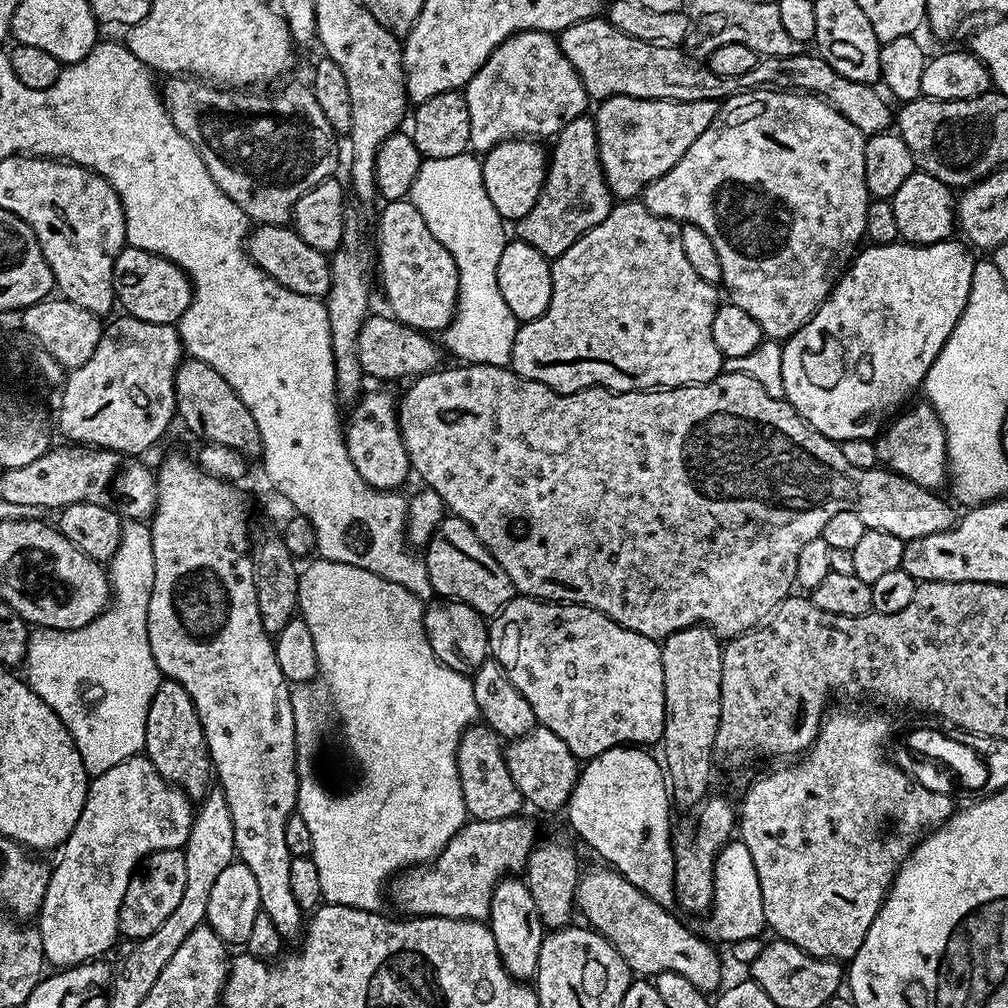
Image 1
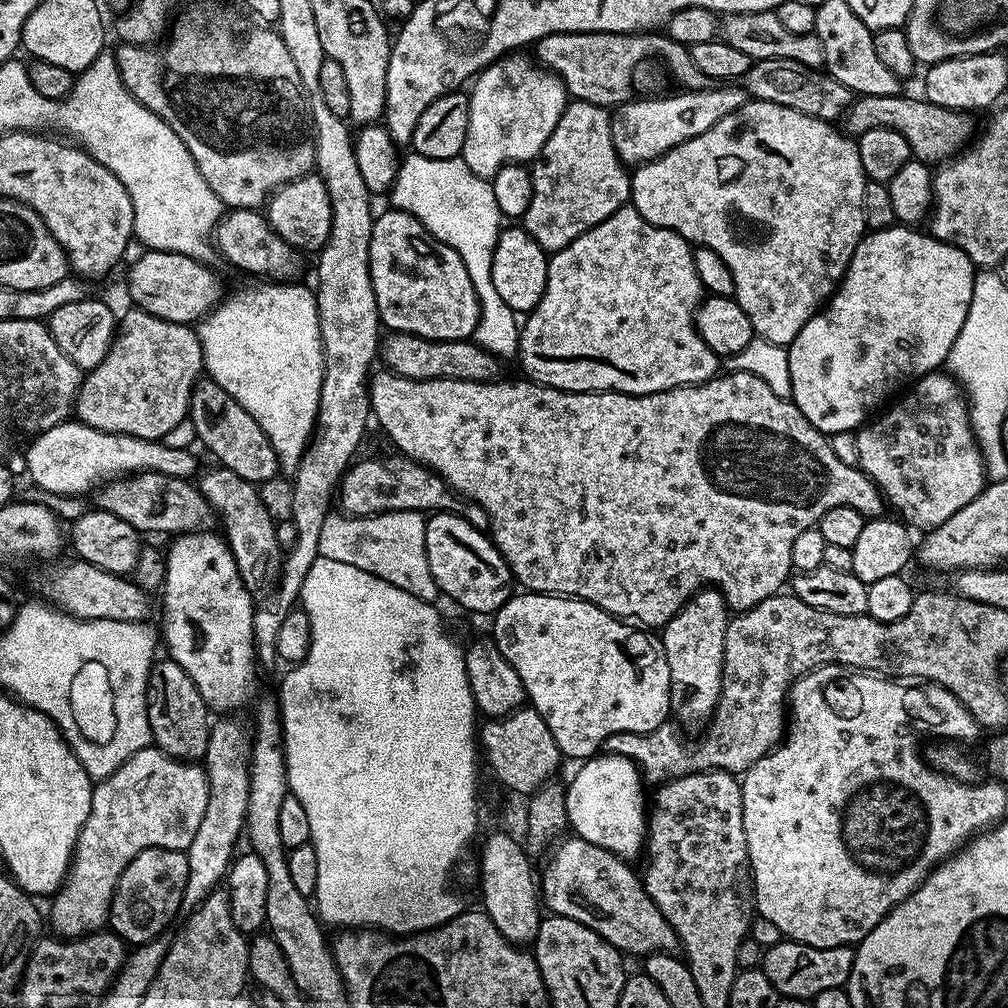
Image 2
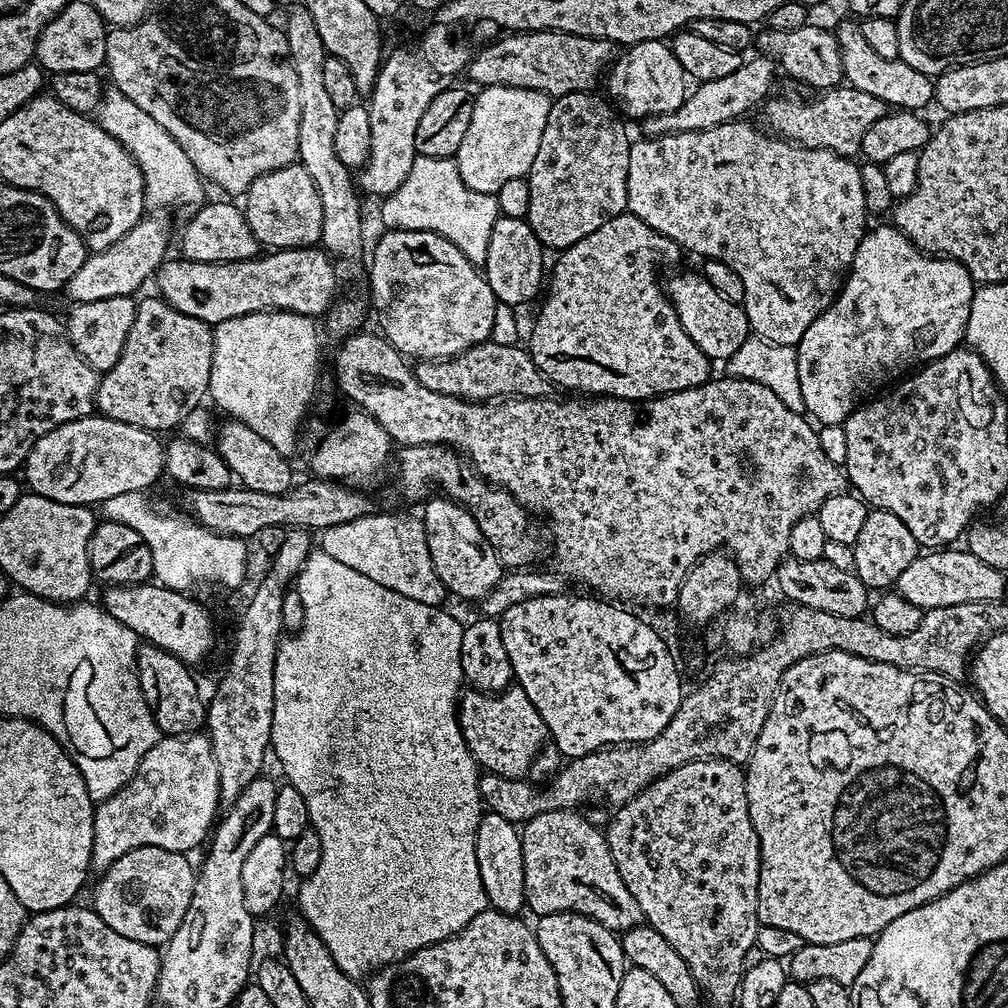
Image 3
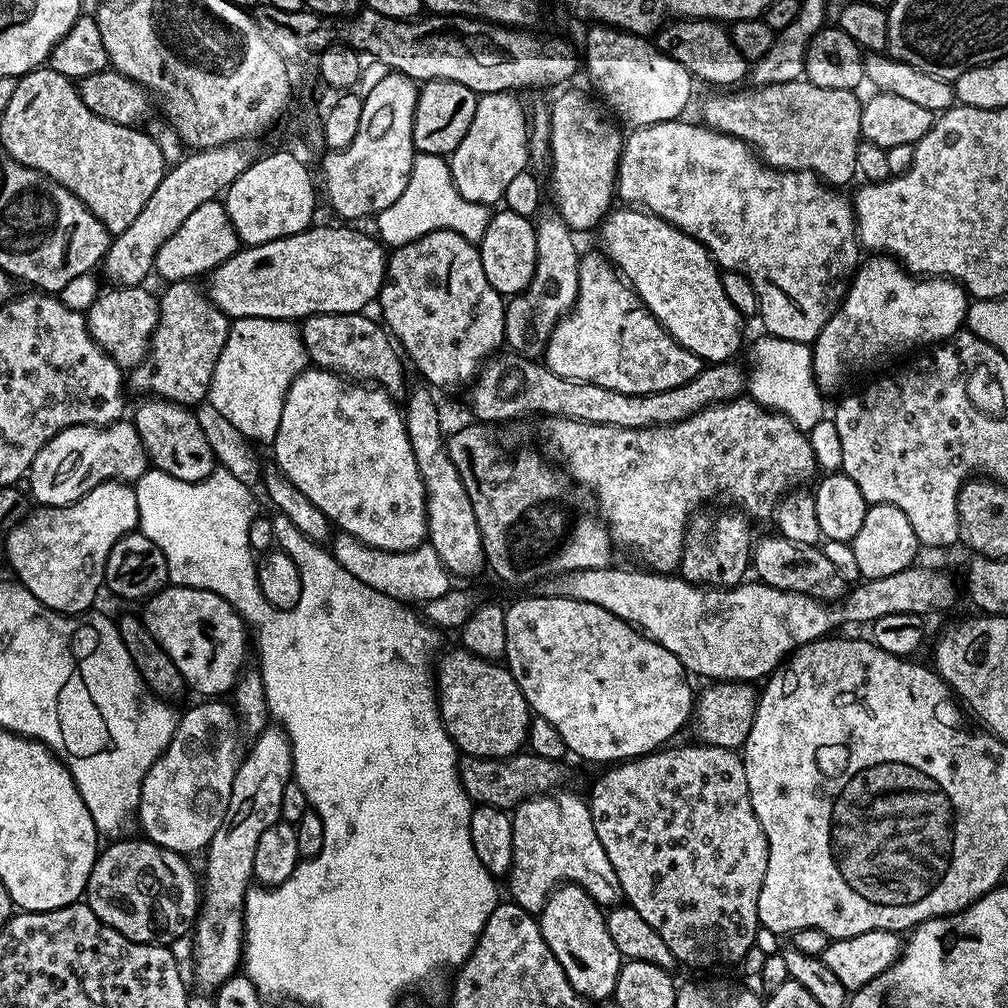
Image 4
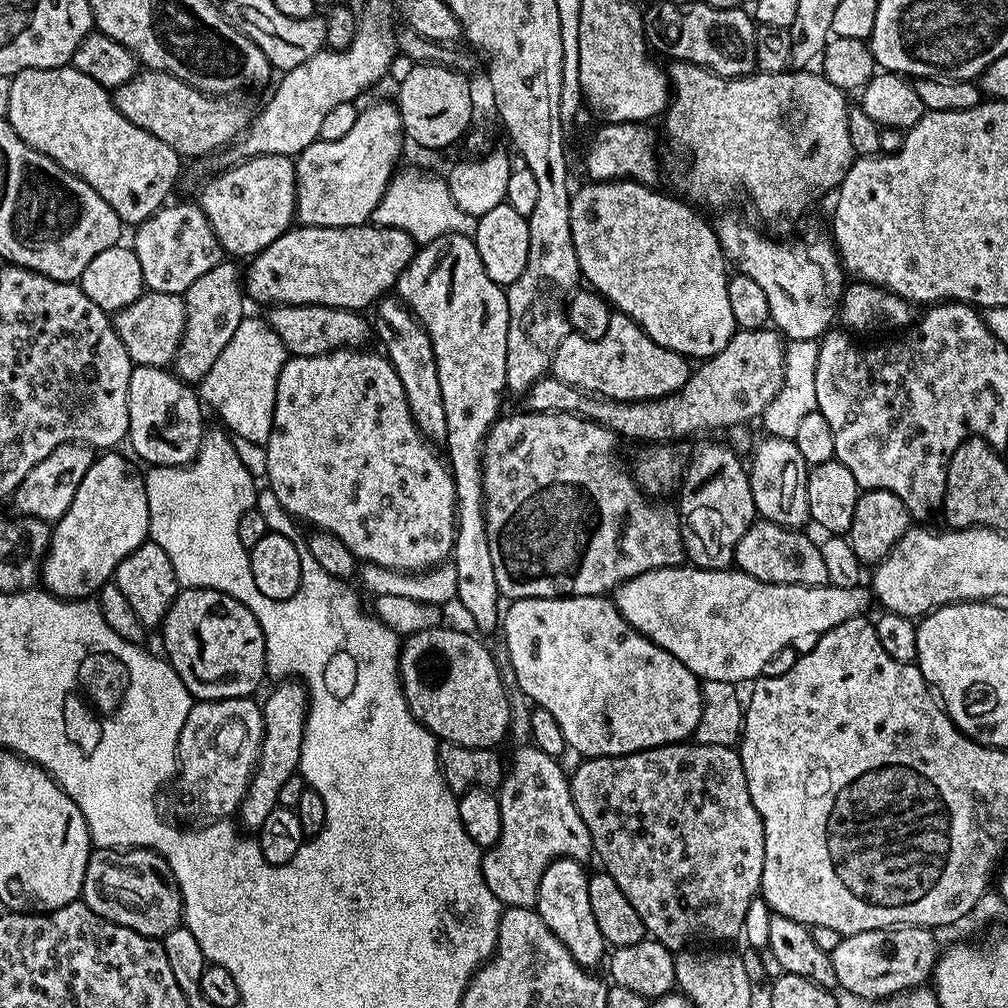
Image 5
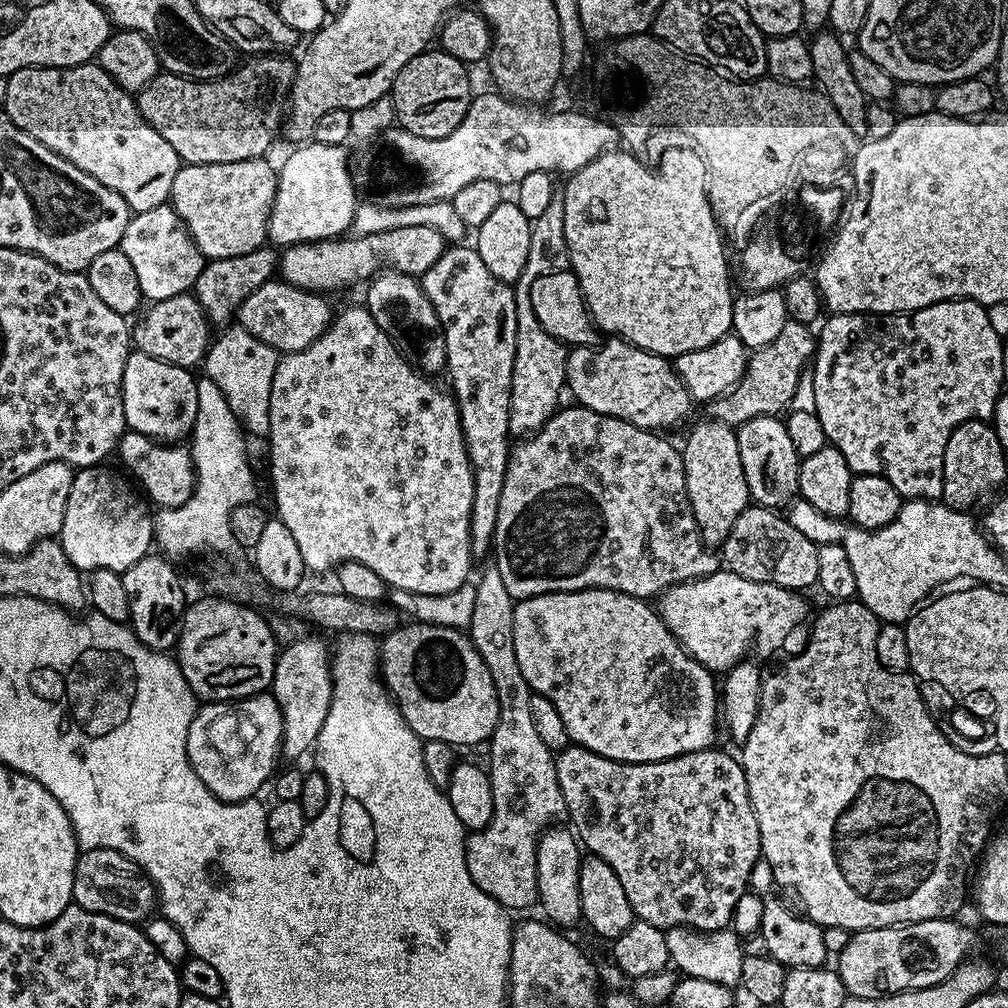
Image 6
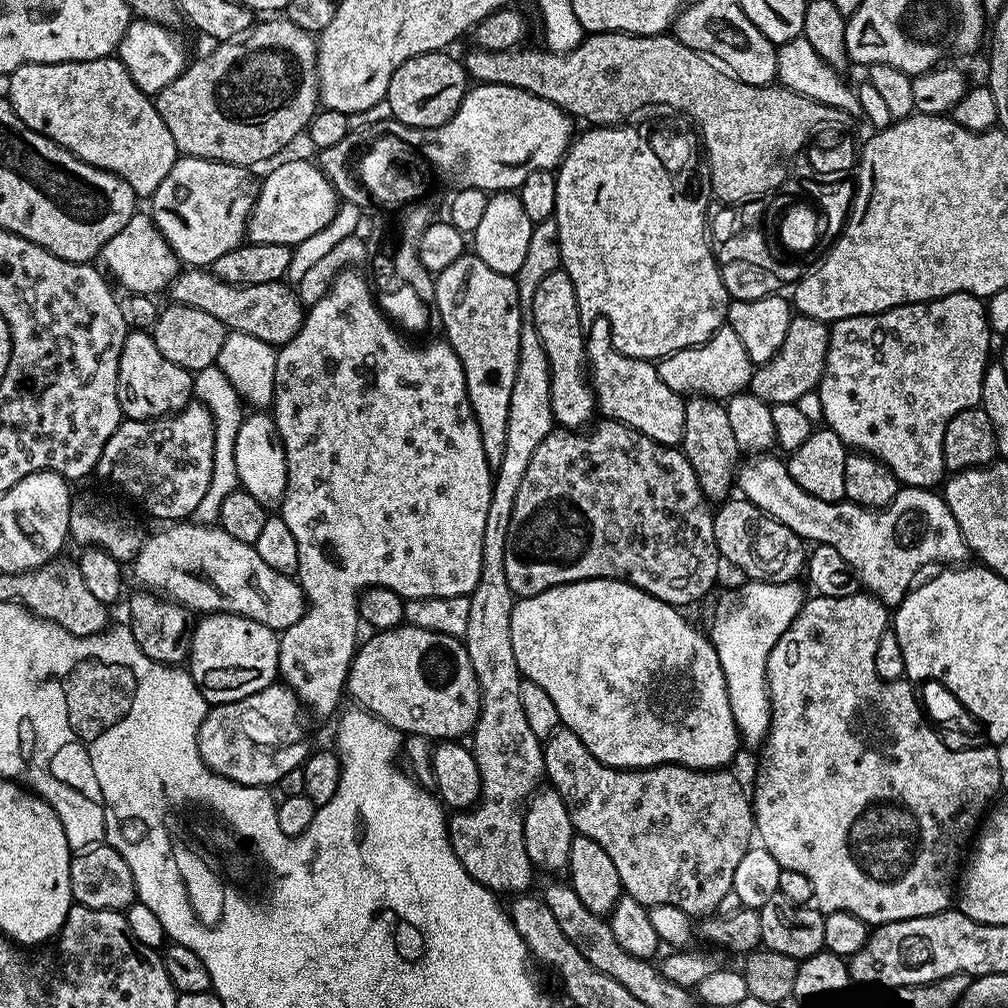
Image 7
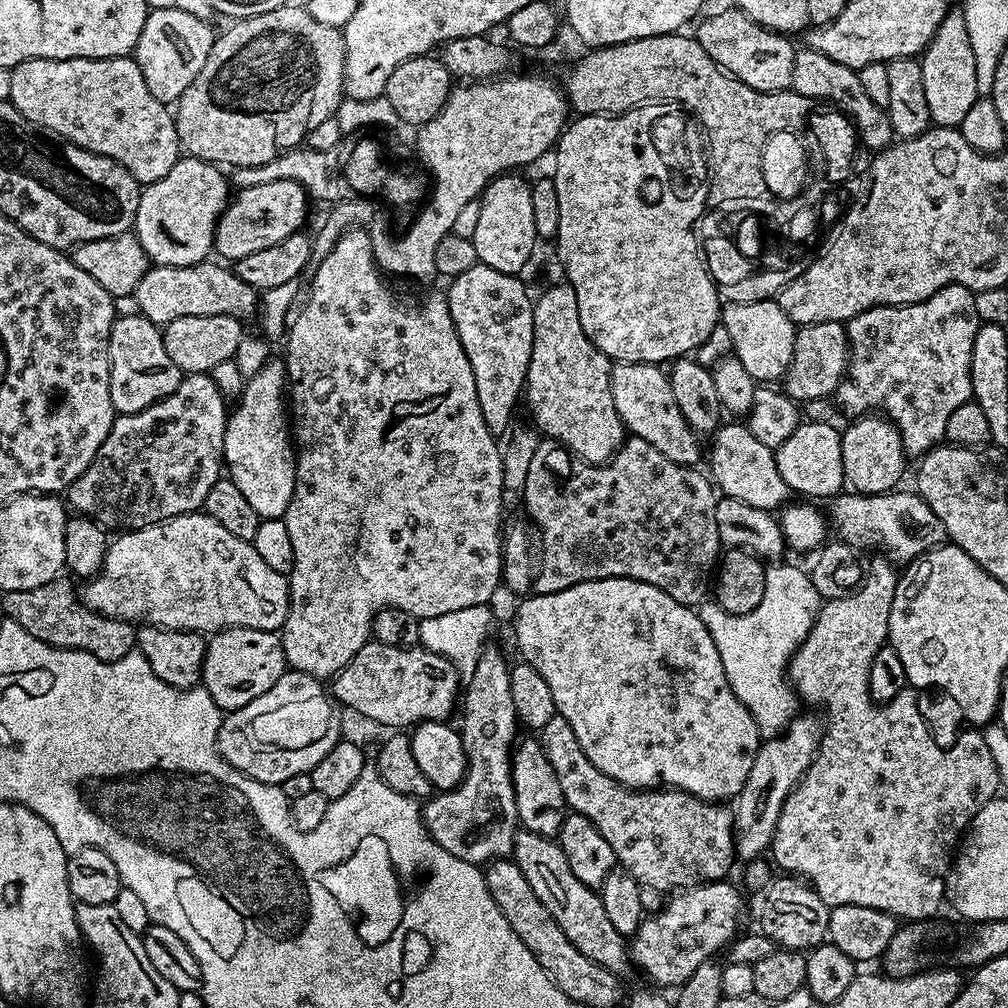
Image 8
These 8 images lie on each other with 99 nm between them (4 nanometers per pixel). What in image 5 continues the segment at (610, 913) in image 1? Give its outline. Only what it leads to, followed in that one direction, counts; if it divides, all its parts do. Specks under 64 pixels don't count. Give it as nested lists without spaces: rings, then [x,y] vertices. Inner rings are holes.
[[[525,742],[521,748],[512,752],[512,764],[510,760],[498,789],[502,834],[498,834],[498,842],[483,853],[480,861],[482,878],[486,886],[490,886],[490,894],[494,894],[501,905],[509,908],[535,908],[536,891],[542,882],[542,874],[546,874],[546,866],[553,864],[557,858],[584,862],[587,856],[593,855],[590,830],[586,830],[586,822],[582,822],[582,814],[578,814],[578,806],[574,806],[570,776],[567,771],[560,769],[560,763],[557,757],[538,750],[531,742]]]

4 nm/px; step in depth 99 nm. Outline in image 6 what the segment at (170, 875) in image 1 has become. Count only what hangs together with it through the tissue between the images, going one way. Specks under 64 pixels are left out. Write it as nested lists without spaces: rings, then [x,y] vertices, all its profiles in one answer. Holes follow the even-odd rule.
[[[109,848],[81,851],[77,855],[72,898],[86,910],[113,916],[115,920],[125,920],[126,923],[135,925],[147,921],[158,908],[156,885],[129,856]]]

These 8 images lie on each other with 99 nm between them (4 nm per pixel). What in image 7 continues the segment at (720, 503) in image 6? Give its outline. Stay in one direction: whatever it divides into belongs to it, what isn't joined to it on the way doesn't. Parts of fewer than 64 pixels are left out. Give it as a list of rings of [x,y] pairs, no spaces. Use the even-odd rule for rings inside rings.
[[[689,395],[684,400],[684,425],[679,447],[694,470],[704,497],[709,502],[729,499],[731,492],[728,491],[733,491],[734,477],[738,471],[736,456],[739,457],[742,451],[734,440],[729,415],[721,401],[699,395]]]

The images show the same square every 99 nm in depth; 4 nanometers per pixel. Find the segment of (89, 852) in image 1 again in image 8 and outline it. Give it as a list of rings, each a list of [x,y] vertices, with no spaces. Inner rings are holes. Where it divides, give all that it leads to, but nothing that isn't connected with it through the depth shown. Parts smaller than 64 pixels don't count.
[[[286,670],[278,682],[266,690],[266,694],[258,694],[254,702],[246,702],[246,706],[231,709],[221,719],[216,749],[220,751],[223,760],[234,766],[234,770],[263,784],[283,786],[286,778],[294,778],[294,774],[311,773],[312,768],[318,766],[318,762],[322,762],[322,758],[326,758],[326,754],[330,754],[330,750],[334,750],[336,743],[341,740],[340,720],[336,717],[335,710],[337,711],[321,681],[305,672]]]

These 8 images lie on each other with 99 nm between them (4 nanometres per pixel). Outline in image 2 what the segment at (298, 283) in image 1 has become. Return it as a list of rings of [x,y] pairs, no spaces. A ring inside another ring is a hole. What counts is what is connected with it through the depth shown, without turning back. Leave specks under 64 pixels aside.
[[[234,208],[225,211],[216,223],[214,248],[226,263],[256,276],[252,278],[271,278],[276,282],[292,282],[300,272],[301,253],[290,247],[268,225],[267,215],[263,211],[254,208]]]

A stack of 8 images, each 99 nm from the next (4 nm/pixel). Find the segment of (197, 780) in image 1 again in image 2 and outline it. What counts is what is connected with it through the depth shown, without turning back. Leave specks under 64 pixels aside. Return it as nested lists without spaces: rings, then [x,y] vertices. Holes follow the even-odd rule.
[[[171,658],[157,659],[148,675],[148,721],[152,731],[152,744],[176,760],[203,761],[208,745],[210,709],[198,694],[198,686]]]

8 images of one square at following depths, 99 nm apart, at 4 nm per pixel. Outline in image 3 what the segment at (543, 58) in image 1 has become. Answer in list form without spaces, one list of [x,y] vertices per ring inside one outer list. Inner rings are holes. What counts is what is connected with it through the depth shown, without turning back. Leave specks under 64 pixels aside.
[[[497,84],[481,87],[474,96],[470,126],[466,126],[462,146],[458,146],[454,157],[462,182],[466,182],[470,190],[495,194],[502,190],[505,182],[527,177],[530,166],[534,166],[534,157],[538,155],[538,145],[542,142],[542,130],[546,130],[546,118],[550,118],[552,102],[553,97],[538,90]]]

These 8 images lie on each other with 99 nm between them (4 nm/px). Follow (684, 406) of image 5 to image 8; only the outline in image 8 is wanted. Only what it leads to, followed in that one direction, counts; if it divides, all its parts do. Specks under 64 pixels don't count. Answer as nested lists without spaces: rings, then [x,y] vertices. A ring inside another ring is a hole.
[[[831,320],[797,327],[794,354],[790,358],[787,374],[782,377],[782,391],[797,402],[831,397],[848,370],[849,355],[848,330],[841,321]]]

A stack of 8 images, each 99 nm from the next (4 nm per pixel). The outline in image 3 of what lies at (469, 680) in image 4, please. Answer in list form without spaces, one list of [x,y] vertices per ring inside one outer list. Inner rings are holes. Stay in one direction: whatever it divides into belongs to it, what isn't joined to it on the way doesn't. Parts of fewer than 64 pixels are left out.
[[[519,686],[505,688],[503,692],[477,692],[468,690],[458,701],[458,715],[462,738],[484,772],[493,772],[506,778],[524,778],[534,762],[538,750],[549,743],[548,727],[542,722],[542,714],[526,698],[526,690]]]

